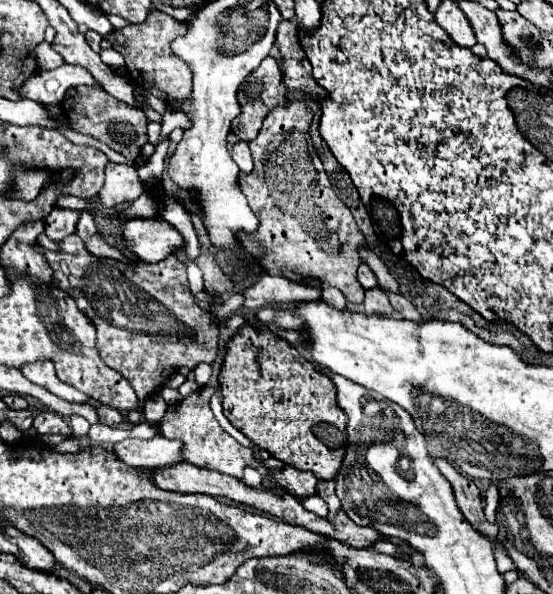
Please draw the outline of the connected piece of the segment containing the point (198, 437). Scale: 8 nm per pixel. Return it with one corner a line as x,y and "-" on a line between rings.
203,386
203,388
195,390
195,392
191,392
181,402
171,404
167,408
165,418
159,424
161,436
165,436
169,440
183,442
185,444
185,450
183,450
185,462
189,462
189,464
209,466
209,470
221,470
221,472
225,472
229,476
235,476
235,478
243,478
243,468
245,466
253,466
253,468
257,468
265,476
265,468
259,466
259,462
255,460
253,452
249,448
241,446
235,438
231,438
219,426
219,422
215,420
213,412
211,412
211,406
209,406
209,400
211,400
213,392
215,392
215,388

